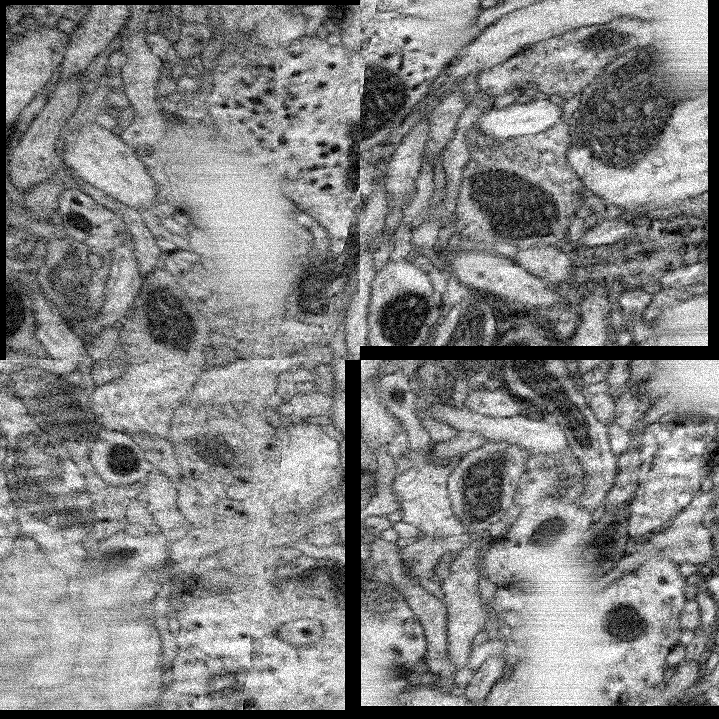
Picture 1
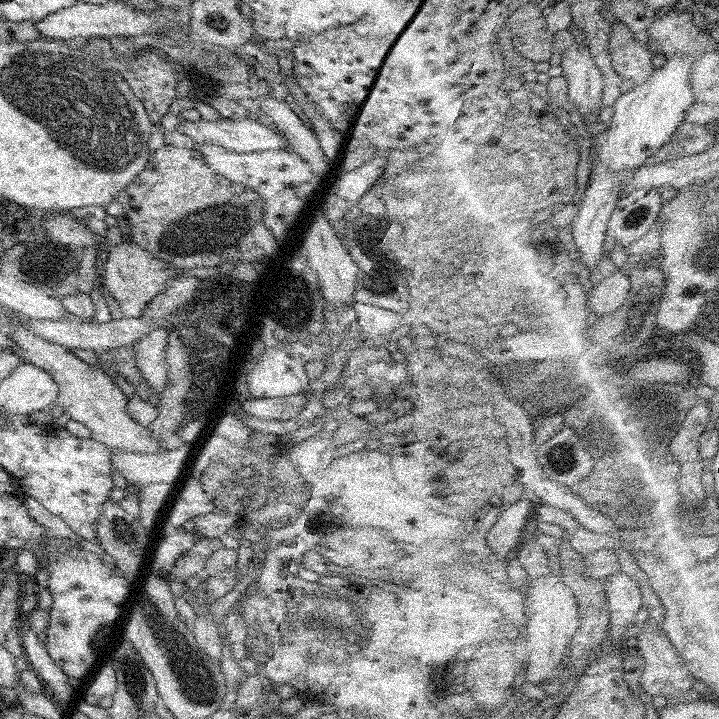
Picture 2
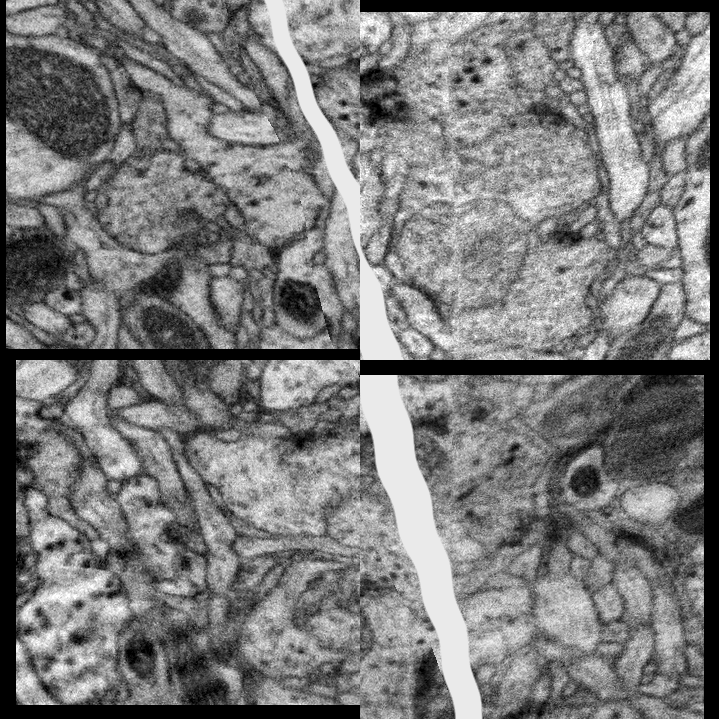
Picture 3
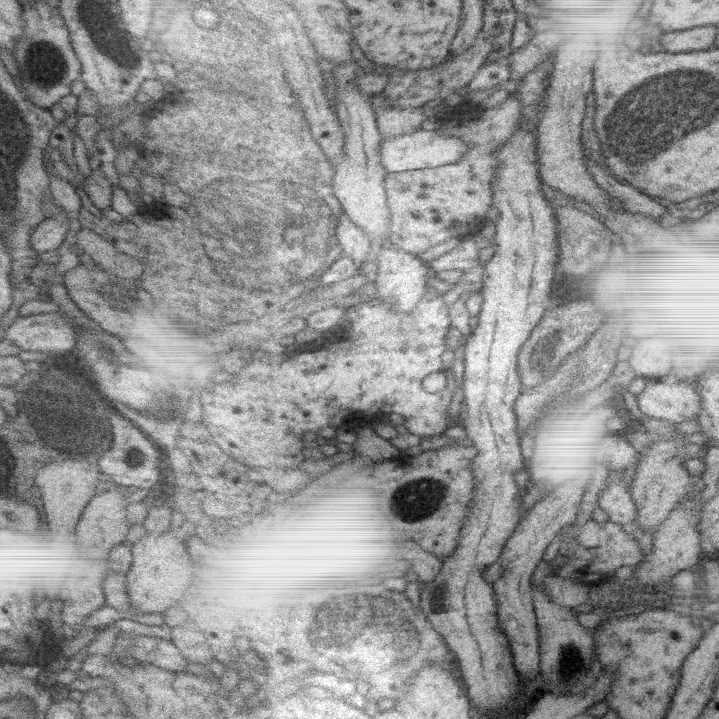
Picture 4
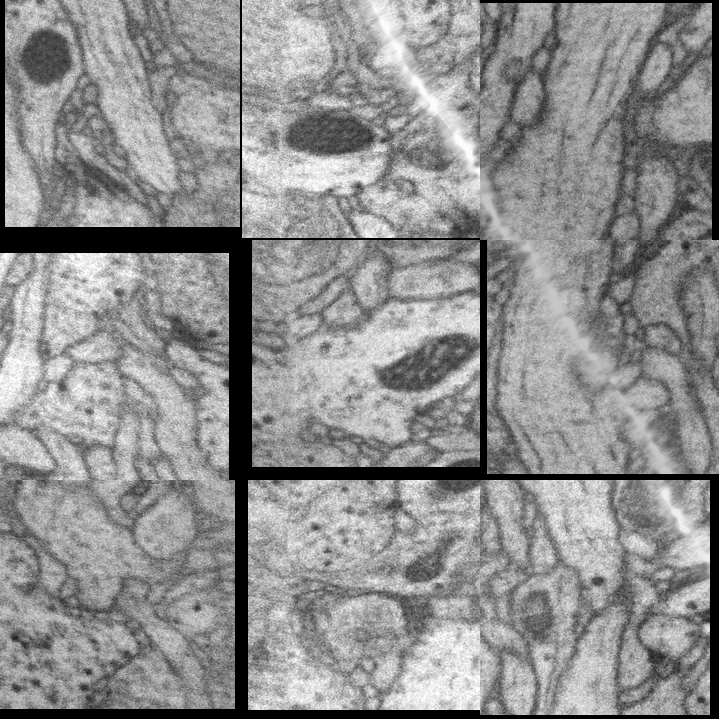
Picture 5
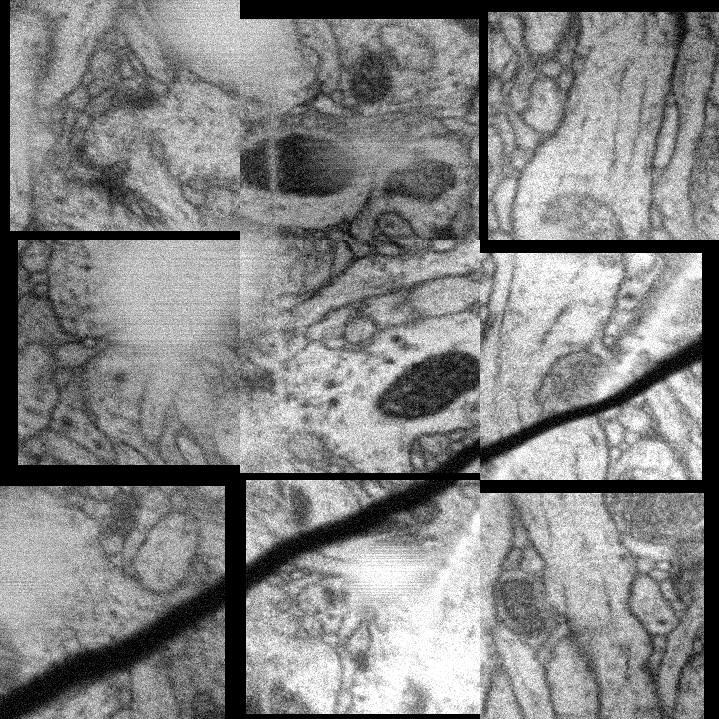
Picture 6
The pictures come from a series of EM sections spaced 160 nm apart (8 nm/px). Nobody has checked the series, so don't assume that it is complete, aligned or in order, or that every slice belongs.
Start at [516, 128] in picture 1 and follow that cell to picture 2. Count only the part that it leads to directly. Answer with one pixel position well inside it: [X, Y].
[251, 136]

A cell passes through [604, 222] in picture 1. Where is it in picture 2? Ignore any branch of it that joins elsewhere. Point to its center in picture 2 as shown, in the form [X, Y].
[62, 229]

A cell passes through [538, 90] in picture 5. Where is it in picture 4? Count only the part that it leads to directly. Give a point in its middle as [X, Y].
[633, 200]

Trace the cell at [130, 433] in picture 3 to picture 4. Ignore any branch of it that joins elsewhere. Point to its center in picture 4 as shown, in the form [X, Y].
[514, 592]

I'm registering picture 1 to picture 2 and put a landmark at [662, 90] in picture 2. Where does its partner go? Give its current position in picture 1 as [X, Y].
[47, 94]

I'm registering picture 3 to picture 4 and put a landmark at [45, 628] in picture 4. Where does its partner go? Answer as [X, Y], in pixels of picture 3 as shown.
[672, 653]

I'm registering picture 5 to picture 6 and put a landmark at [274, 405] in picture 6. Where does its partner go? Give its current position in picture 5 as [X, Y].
[286, 380]

